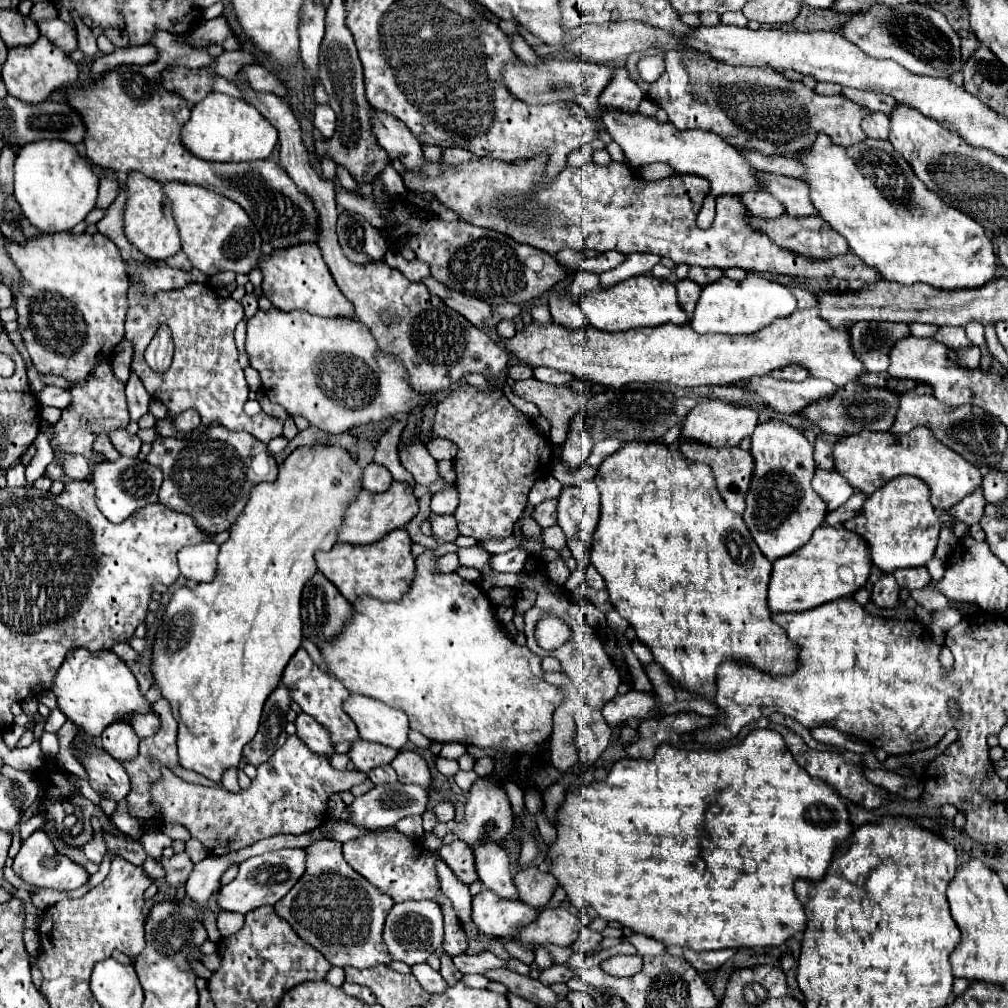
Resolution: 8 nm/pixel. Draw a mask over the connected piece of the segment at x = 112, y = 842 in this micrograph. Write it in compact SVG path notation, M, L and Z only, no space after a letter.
M105 833L105 839L107 839L107 849L109 851L115 851L119 857L123 857L125 861L129 861L133 865L143 865L143 861L149 857L147 851L143 849L143 845L139 841L127 843L127 841L115 839L115 837L111 837L107 833Z

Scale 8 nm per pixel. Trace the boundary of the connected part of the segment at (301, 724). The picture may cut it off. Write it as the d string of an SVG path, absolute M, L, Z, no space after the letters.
M299 713L297 721L295 721L295 727L297 727L297 737L311 751L315 751L317 755L325 755L325 757L335 755L335 745L331 741L331 733L323 725L319 725L313 717L307 717L305 713Z

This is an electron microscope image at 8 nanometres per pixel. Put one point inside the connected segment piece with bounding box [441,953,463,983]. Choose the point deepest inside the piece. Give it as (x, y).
(449, 971)

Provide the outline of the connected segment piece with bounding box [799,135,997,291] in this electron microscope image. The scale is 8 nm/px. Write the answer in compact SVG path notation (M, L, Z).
M819 135L813 149L803 153L799 161L807 167L805 181L811 189L811 201L819 215L847 239L849 249L867 265L877 267L887 281L913 285L927 283L943 291L979 289L995 277L995 251L991 239L977 221L961 211L947 207L939 195L923 187L911 165L891 147L889 141L865 139L849 149L831 143L827 135Z

